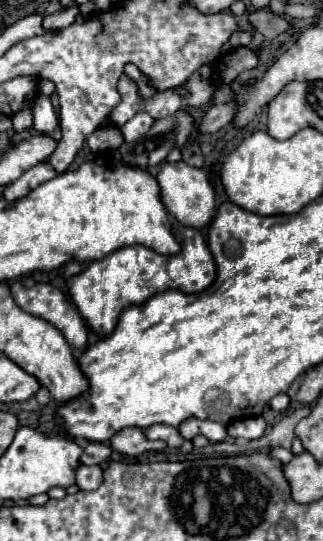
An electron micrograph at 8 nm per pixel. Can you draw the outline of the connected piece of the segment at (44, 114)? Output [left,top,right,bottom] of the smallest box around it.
[33,95,59,133]

